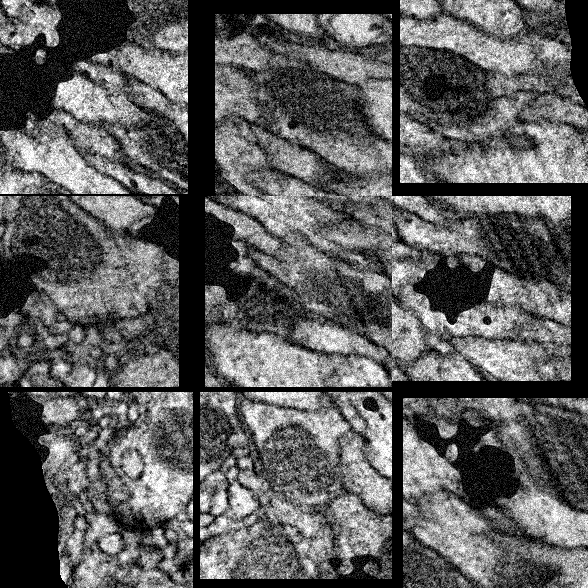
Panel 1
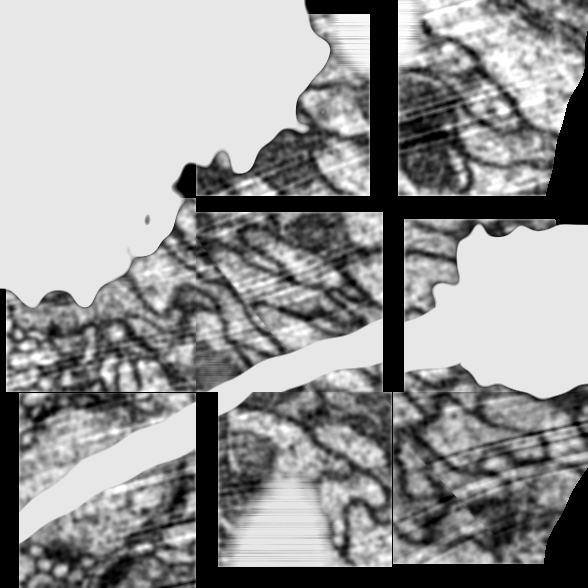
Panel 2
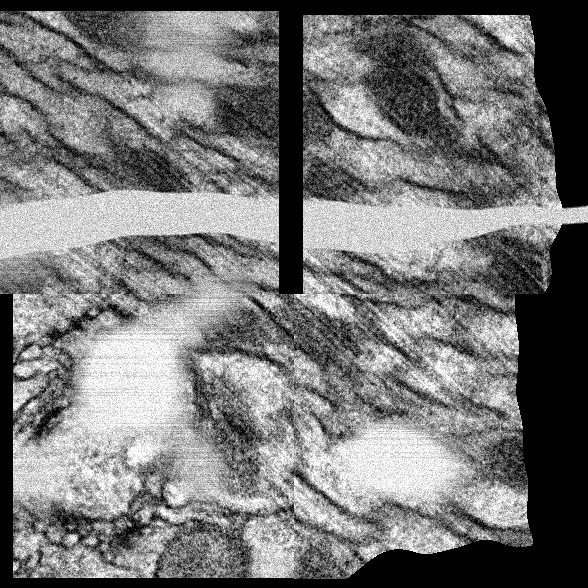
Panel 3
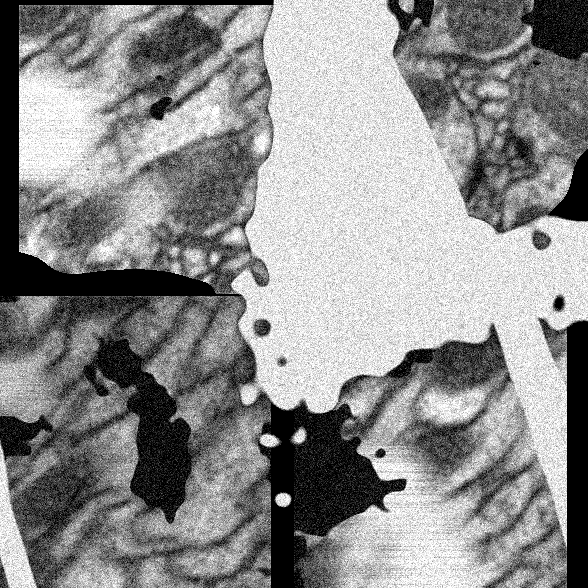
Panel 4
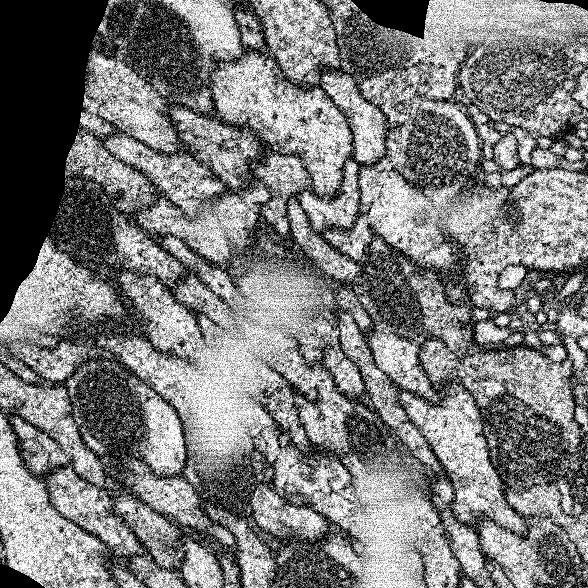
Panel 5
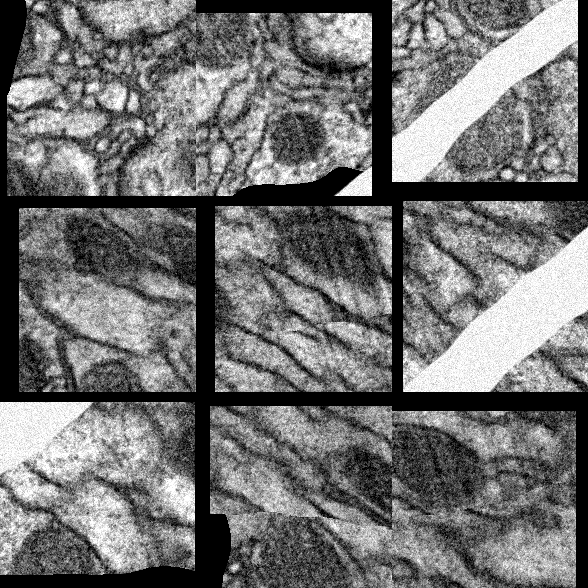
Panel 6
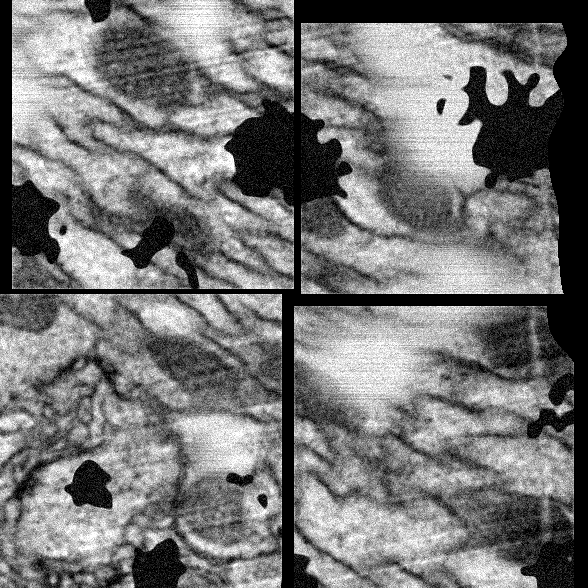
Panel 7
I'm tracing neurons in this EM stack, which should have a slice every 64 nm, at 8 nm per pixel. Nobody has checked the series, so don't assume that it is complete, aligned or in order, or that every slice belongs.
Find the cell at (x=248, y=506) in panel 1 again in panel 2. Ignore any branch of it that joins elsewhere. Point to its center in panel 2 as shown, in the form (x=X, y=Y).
(x=180, y=536)

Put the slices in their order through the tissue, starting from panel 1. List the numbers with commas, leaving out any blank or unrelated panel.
1, 6, 4, 5, 7, 3, 2

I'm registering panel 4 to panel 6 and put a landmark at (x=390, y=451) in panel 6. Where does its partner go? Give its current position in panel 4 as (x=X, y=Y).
(x=141, y=22)

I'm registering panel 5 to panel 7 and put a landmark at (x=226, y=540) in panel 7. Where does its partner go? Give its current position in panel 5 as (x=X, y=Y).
(x=440, y=121)

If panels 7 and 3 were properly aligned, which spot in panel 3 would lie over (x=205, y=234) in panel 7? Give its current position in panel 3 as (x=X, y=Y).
(x=164, y=169)

